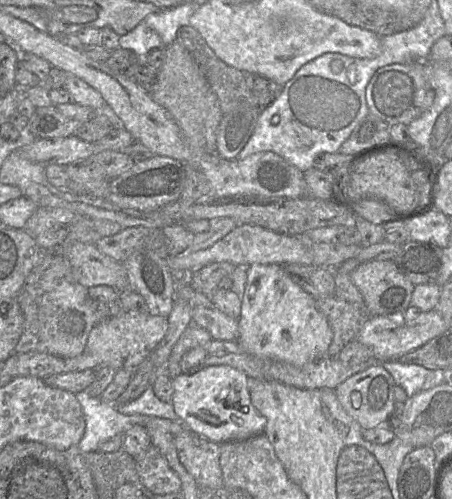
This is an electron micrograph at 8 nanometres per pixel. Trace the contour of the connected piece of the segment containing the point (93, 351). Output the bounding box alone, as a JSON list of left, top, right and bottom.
[85,310,168,370]

